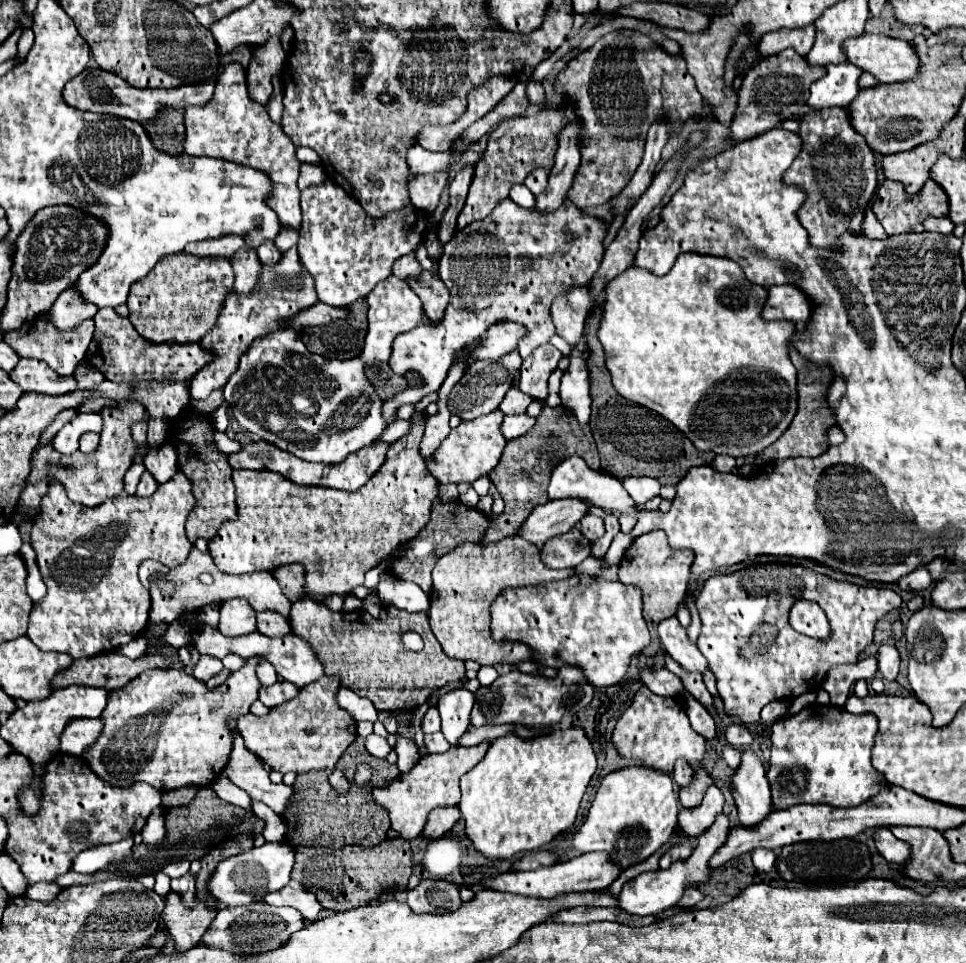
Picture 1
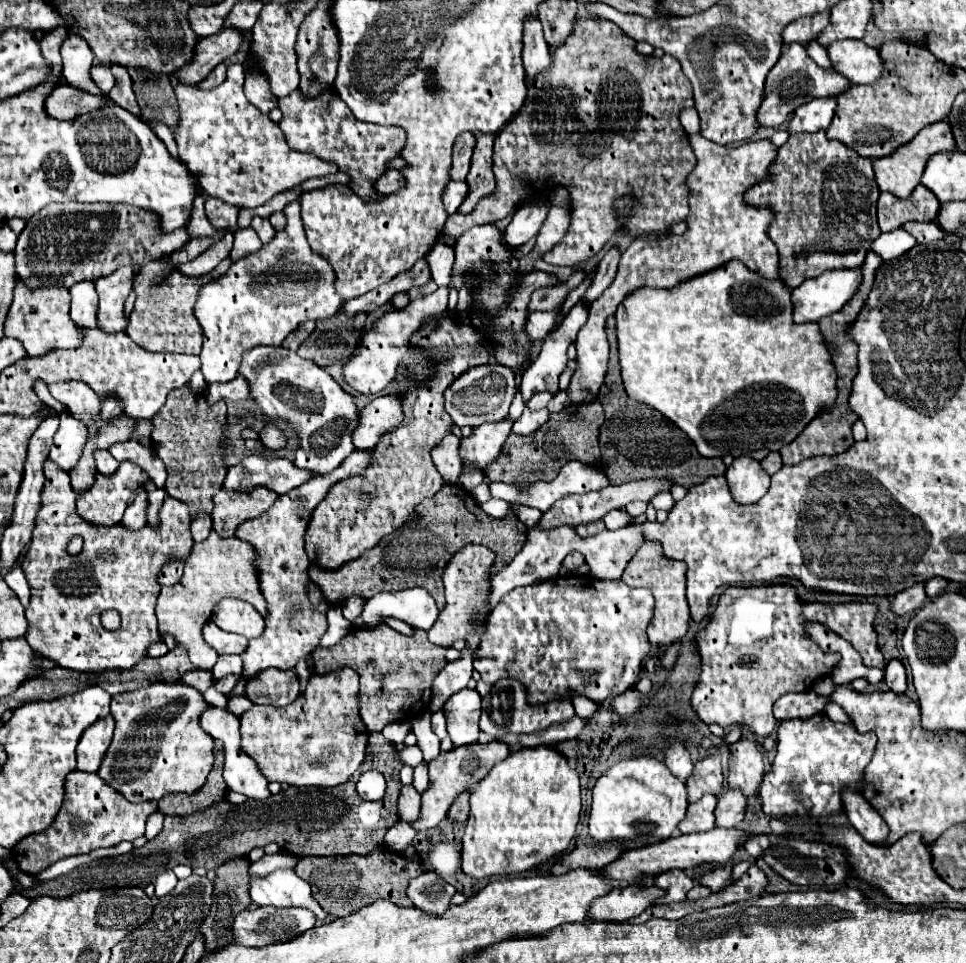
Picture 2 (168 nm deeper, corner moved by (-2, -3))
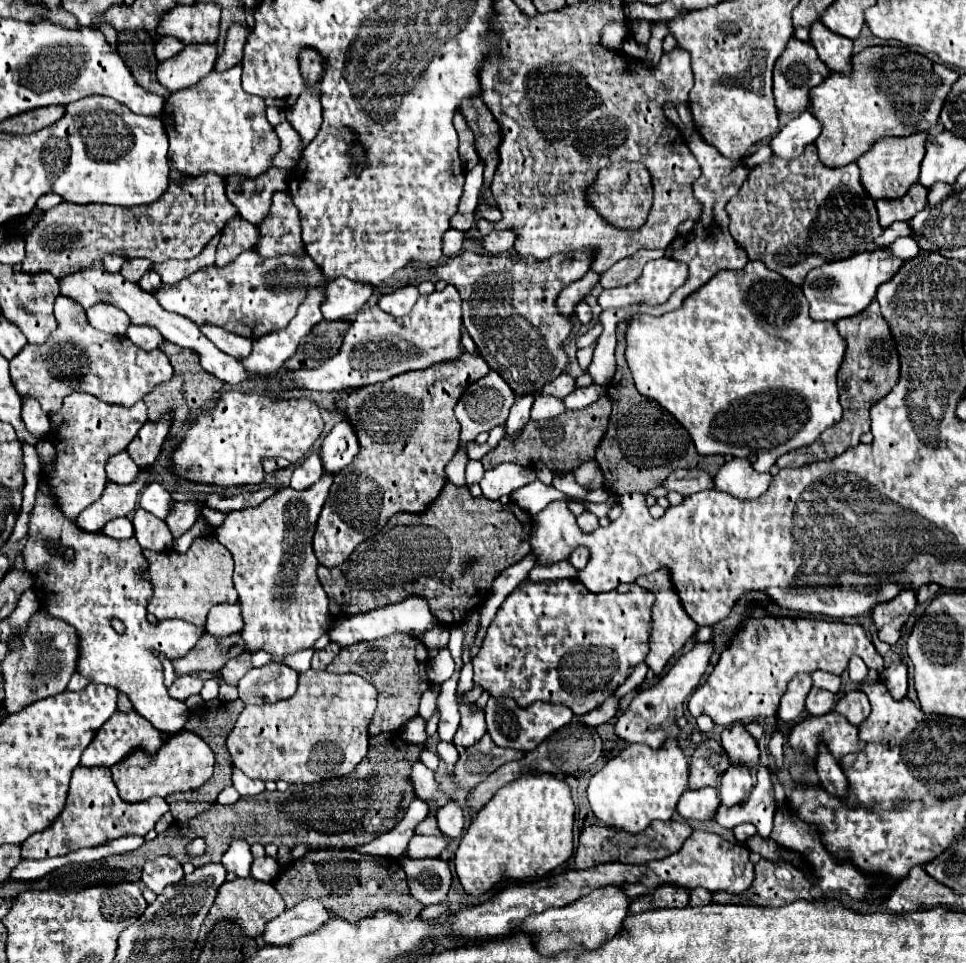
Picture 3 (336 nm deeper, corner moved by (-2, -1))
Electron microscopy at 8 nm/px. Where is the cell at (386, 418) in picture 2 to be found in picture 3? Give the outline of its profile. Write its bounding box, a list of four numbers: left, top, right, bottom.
[319,420,359,472]

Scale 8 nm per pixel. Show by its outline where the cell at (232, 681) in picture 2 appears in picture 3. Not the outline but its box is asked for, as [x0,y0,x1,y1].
[221,654,251,686]

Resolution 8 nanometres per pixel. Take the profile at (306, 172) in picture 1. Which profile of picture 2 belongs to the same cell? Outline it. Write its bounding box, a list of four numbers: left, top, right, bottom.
[193,200,345,384]

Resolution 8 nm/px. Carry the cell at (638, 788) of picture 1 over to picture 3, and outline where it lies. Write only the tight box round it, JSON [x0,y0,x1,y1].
[587,742,689,832]

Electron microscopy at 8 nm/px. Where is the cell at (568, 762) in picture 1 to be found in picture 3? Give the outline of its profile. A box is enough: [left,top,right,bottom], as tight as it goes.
[455,772,575,896]

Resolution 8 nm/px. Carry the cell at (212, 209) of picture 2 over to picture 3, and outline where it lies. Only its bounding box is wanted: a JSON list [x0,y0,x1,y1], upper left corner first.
[23,174,239,276]

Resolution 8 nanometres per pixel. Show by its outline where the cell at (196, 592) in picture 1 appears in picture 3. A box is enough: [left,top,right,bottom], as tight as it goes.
[145,534,237,628]

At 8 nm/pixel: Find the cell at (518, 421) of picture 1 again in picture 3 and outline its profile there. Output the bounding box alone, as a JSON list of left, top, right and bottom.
[531,394,565,422]

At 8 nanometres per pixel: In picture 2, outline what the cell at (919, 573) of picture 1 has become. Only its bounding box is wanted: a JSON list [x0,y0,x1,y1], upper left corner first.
[891,584,927,616]

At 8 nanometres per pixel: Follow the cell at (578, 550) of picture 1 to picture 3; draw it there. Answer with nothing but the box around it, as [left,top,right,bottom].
[569,546,589,570]

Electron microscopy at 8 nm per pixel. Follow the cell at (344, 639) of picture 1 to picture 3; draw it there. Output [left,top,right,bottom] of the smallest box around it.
[327,634,431,736]

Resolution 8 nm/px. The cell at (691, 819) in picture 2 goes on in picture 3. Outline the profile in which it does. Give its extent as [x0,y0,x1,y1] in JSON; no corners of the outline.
[677,786,719,820]

